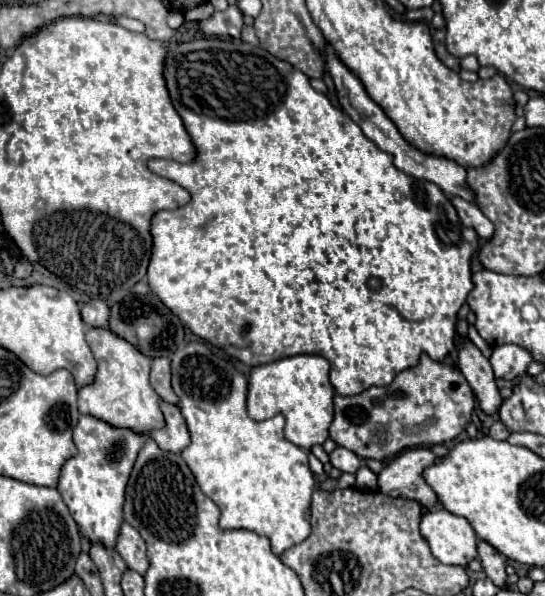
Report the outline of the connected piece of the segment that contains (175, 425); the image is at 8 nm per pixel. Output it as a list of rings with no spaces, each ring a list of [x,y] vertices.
[[[160,402],[160,408],[162,408],[166,424],[162,428],[150,430],[150,436],[156,440],[160,448],[166,448],[170,452],[180,452],[186,444],[190,444],[186,422],[176,404]]]

